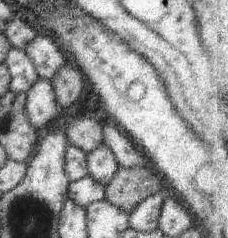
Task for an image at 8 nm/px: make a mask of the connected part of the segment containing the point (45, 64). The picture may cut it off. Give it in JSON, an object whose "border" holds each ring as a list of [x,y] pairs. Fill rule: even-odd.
{"border":[[[36,36],[27,46],[25,53],[34,65],[36,74],[43,79],[52,80],[55,77],[56,71],[64,66],[64,61],[68,61],[62,53],[64,50],[59,46],[59,43],[52,36]]]}

